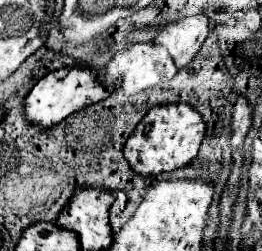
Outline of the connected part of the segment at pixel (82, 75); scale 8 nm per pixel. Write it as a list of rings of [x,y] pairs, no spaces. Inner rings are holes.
[[[60,69],[60,71],[52,71],[46,77],[42,77],[34,89],[26,95],[24,99],[24,119],[28,121],[28,125],[40,127],[40,129],[50,129],[56,123],[64,121],[68,115],[98,103],[102,99],[106,99],[114,89],[106,89],[100,85],[100,81],[96,79],[94,73],[86,71],[86,69]]]

